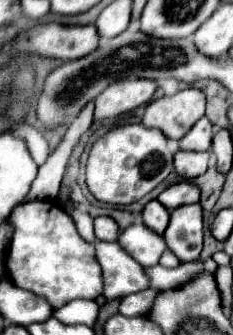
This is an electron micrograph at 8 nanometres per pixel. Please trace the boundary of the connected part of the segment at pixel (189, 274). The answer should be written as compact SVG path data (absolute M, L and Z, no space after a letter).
M181 263L175 269L155 265L155 267L145 267L143 271L147 271L147 275L151 277L151 289L157 289L157 291L175 289L187 283L189 279L193 279L193 263Z

